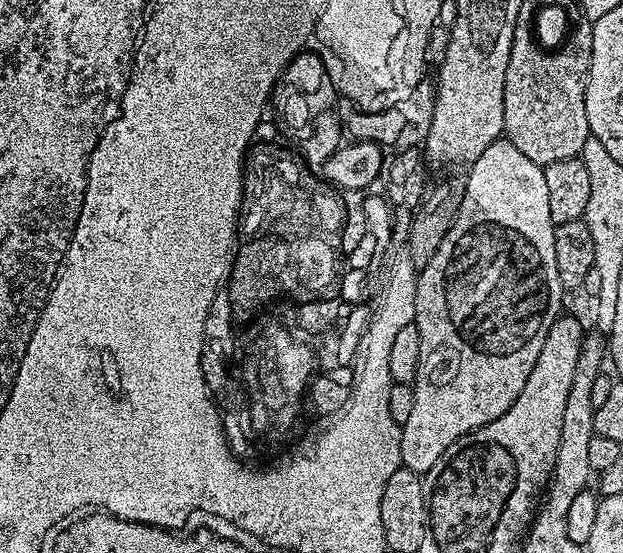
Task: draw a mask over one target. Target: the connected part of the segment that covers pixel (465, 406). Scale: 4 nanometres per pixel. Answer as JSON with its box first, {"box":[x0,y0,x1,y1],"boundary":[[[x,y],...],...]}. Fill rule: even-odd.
{"box":[400,139,566,475],"boundary":[[[501,139],[490,143],[482,155],[478,155],[476,161],[471,162],[467,170],[464,183],[464,198],[462,207],[446,235],[442,239],[442,247],[434,251],[434,259],[426,263],[426,267],[419,270],[416,279],[416,320],[418,335],[422,335],[422,351],[418,355],[418,371],[416,380],[412,385],[414,391],[414,408],[406,418],[406,423],[400,431],[400,464],[403,468],[421,475],[430,471],[434,463],[459,437],[473,433],[478,427],[498,419],[518,399],[522,387],[526,387],[526,379],[530,379],[530,371],[534,371],[534,363],[538,363],[538,354],[542,352],[542,343],[546,340],[546,334],[550,327],[561,316],[560,300],[566,297],[566,291],[560,285],[558,279],[558,263],[554,263],[554,243],[556,242],[556,226],[550,219],[550,195],[546,188],[546,175],[541,165],[526,159],[518,147],[507,139]]]}

